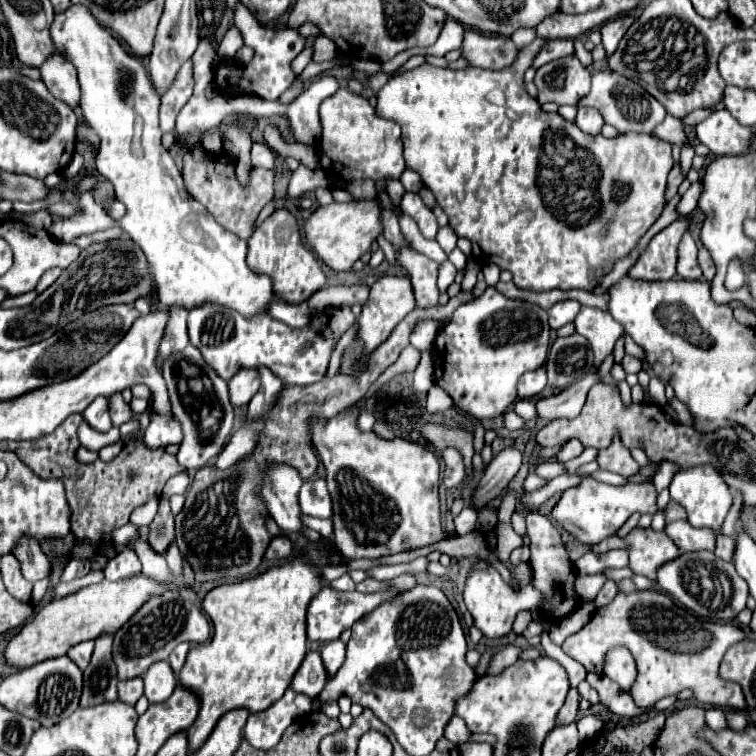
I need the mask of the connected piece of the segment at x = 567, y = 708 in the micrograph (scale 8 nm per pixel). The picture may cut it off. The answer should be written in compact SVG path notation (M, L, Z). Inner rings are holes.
M570 688L568 696L566 696L566 702L564 706L560 708L558 716L556 716L556 724L570 724L570 722L576 722L576 716L578 716L578 700L580 700L580 694L576 688Z

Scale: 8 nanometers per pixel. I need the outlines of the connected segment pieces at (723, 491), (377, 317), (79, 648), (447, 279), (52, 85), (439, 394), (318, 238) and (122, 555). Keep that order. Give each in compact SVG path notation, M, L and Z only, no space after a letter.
M710 464L706 466L694 466L694 468L688 468L688 470L682 470L682 472L676 472L670 486L670 498L674 502L678 502L684 510L686 510L686 516L688 516L688 522L694 526L694 528L710 528L714 534L716 534L716 548L714 548L714 554L732 562L732 552L734 552L734 538L730 536L724 536L722 534L722 522L728 514L728 510L732 508L732 492L728 490L726 482L722 480L720 472L716 468L712 468Z
M394 274L394 276L378 278L370 290L368 302L362 306L358 338L364 340L366 348L370 348L370 350L378 348L390 336L390 332L404 320L404 316L408 316L408 312L412 312L414 308L416 308L416 302L414 302L414 294L412 294L412 282L408 280L408 276Z
M88 640L88 642L80 642L74 648L70 648L68 658L72 658L76 662L76 666L80 670L84 670L88 666L88 662L90 662L92 652L94 652L94 640Z
M446 260L444 264L440 264L440 274L438 274L438 288L440 288L440 292L448 290L448 286L454 282L454 276L456 276L456 268L454 268L452 262Z
M52 52L48 60L40 66L40 76L46 84L46 88L60 100L64 100L68 106L76 106L80 102L80 86L76 78L76 68L60 56L60 52Z
M432 386L430 392L428 392L428 406L426 408L428 408L430 414L446 412L446 410L454 408L454 402L452 402L452 398L440 386Z
M356 200L338 204L332 202L328 206L320 206L308 220L306 220L306 244L310 250L318 254L322 262L326 262L332 270L350 270L362 254L370 252L372 244L378 236L384 234L382 226L382 210L376 200Z
M124 546L122 550L118 550L118 554L114 558L110 558L104 572L106 572L108 580L122 580L122 578L128 578L128 576L140 572L140 560L132 548Z

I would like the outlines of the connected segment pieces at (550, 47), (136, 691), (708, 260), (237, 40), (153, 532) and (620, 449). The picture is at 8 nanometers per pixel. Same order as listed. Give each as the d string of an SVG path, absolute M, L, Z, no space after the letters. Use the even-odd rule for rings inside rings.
M548 40L548 44L544 44L544 48L532 60L532 68L540 68L542 64L548 64L548 62L568 56L568 54L574 54L572 40Z
M142 678L118 682L118 700L124 700L124 704L136 704L136 700L142 696Z
M704 246L698 252L698 260L700 260L700 268L704 272L704 278L710 282L714 278L714 274L716 274L716 264L714 264L712 256L708 256L708 250Z
M236 26L228 28L228 32L224 34L224 38L222 38L220 46L218 46L218 56L220 56L220 60L232 60L234 54L236 54L236 50L238 50L242 44L244 44L244 42L242 42L240 30L238 30Z
M160 498L158 514L150 524L148 542L156 552L164 552L172 540L174 540L174 514L170 510L168 498Z
M614 440L608 448L600 450L596 462L600 470L614 470L622 476L634 476L640 470L636 460L630 456L630 450L624 448L620 440Z

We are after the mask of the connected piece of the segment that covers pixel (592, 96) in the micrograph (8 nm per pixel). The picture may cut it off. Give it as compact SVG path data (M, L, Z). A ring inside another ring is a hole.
M596 72L592 76L592 90L588 96L580 100L578 106L592 106L600 110L604 116L604 122L614 126L620 134L626 132L654 132L654 128L664 120L666 110L664 106L648 92L644 92L642 86L636 82L616 74L616 72Z

